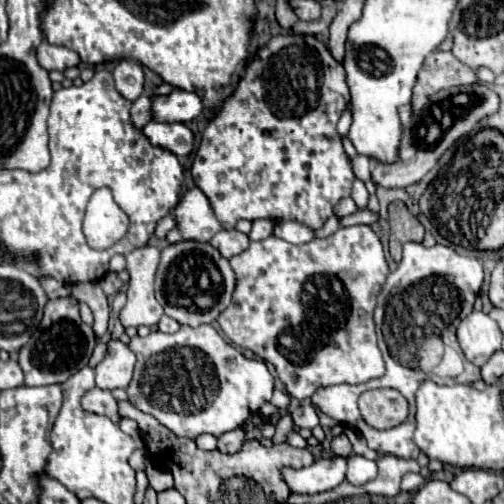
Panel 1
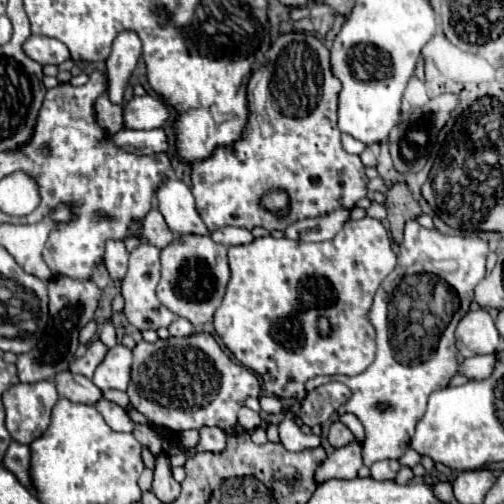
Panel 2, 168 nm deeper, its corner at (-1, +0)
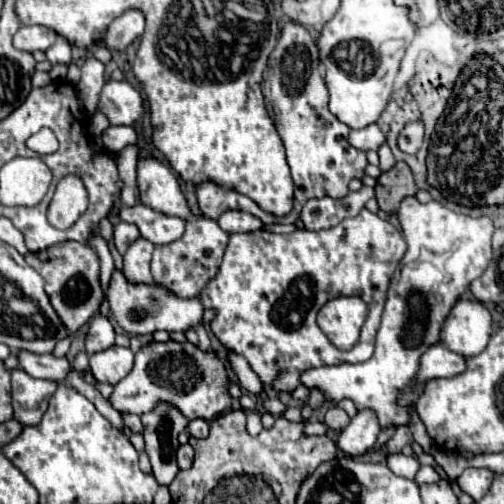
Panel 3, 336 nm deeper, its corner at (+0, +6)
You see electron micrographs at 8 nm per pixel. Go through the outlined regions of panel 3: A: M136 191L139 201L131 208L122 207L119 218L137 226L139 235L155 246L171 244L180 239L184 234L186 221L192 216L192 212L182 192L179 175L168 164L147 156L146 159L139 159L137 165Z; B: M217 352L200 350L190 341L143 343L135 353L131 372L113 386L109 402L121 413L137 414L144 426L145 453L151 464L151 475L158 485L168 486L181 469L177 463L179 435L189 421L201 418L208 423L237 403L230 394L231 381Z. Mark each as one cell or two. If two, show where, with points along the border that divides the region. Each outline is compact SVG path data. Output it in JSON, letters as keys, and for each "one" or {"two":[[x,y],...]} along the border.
{"A":{"two":[[138,201],[157,211],[180,217],[185,221]]},"B":{"two":[[139,415],[164,401],[173,405],[188,421]]}}

